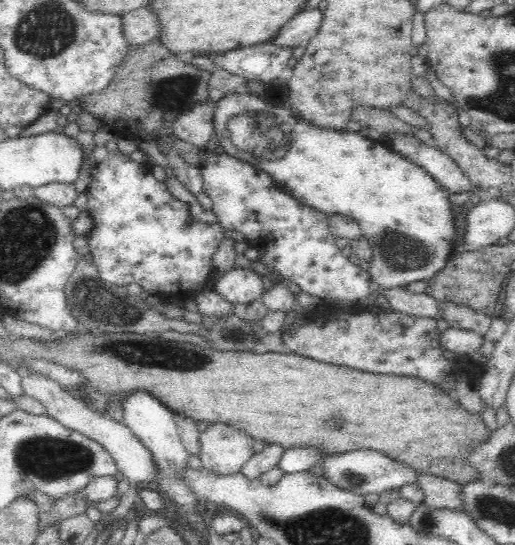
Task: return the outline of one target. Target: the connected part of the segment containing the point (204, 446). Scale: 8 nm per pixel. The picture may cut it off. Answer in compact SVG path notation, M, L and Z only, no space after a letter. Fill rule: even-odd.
M208 424L199 437L201 467L216 475L240 472L242 466L255 455L254 441L230 424Z

